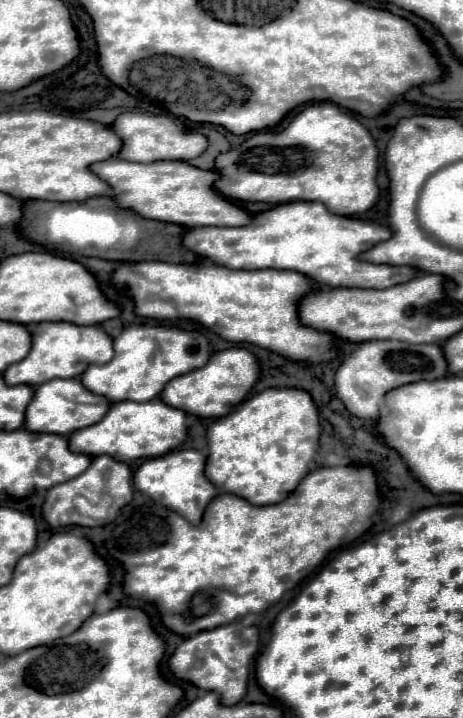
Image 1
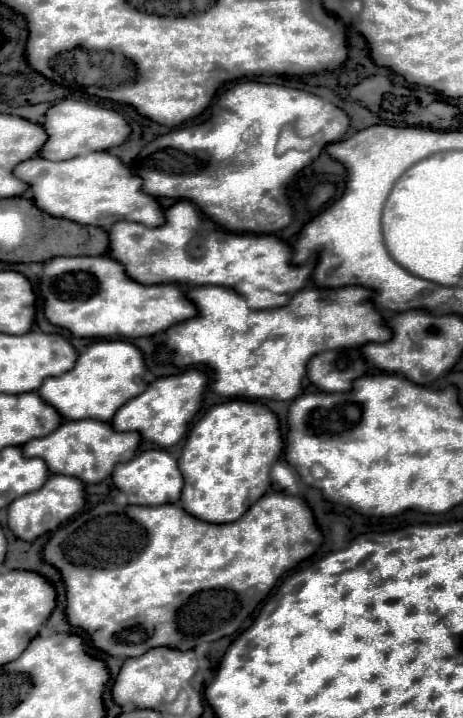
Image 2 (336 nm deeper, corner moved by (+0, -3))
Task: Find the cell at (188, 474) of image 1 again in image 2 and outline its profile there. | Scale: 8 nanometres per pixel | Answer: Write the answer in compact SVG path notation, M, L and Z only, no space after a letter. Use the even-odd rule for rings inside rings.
M145 450L135 454L129 462L121 462L113 470L113 484L127 496L129 504L139 506L159 506L175 504L181 494L183 478L177 468L177 460L165 450Z

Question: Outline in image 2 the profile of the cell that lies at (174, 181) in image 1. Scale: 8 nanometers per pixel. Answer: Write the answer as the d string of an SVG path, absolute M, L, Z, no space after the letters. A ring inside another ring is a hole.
M109 152L85 154L65 162L45 162L29 158L13 168L13 176L27 184L27 196L33 204L53 218L65 218L85 226L109 228L117 220L143 226L161 224L161 208L155 198L141 194L141 182L129 174L129 168Z

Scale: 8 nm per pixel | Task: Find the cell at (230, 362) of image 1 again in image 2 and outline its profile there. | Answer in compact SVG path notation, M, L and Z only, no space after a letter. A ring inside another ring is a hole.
M197 370L157 378L147 386L145 392L141 392L137 398L131 398L125 406L121 406L109 420L109 424L117 432L139 432L143 440L149 440L161 448L169 448L185 436L185 430L189 430L191 418L195 416L197 406L201 404L203 388L205 374Z

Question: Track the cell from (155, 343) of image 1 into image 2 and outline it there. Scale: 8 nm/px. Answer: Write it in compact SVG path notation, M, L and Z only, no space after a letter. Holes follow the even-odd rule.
M97 340L91 346L87 346L85 352L79 354L75 366L57 376L47 378L37 394L45 404L55 408L63 420L101 420L109 422L113 414L129 400L141 394L145 390L143 382L145 374L145 360L141 352L131 344L123 340Z

